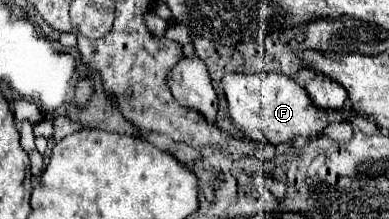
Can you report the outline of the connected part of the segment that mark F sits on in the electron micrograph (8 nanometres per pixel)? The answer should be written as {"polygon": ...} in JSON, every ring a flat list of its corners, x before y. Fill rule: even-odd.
{"polygon":[[225,73,221,79,229,115,241,135,253,143,287,143,295,135,315,135,331,121,343,121,345,111,323,111,313,105,301,85,283,73]]}

